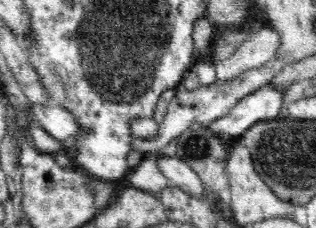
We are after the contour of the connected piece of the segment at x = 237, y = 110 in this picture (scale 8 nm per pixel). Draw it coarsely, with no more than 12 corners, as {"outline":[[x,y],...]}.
{"outline":[[263,86],[207,124],[239,141],[253,124],[279,118],[285,88]]}

